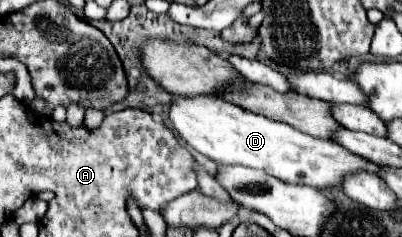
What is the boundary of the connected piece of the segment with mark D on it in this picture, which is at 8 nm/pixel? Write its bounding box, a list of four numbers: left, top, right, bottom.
[168,96,378,188]

